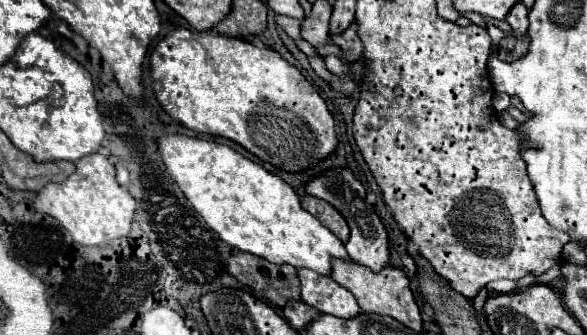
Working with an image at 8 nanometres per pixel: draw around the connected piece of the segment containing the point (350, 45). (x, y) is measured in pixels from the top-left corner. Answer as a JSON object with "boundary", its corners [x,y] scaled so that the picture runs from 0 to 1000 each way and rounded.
{"boundary":[[[600,66],[579,101],[562,101],[562,119],[583,143],[583,155],[586,155],[593,185],[603,185],[603,179],[610,179],[617,167],[617,119],[610,113],[610,78],[606,78],[606,66]]]}

